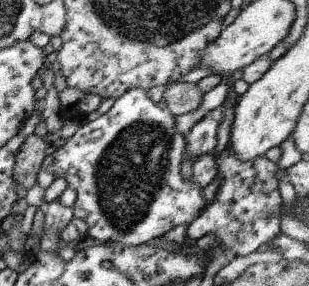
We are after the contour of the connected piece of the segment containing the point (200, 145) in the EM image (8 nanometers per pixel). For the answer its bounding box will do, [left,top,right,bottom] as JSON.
[184,106,222,161]

